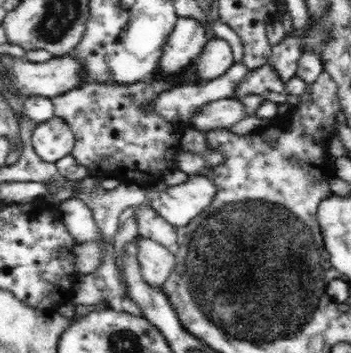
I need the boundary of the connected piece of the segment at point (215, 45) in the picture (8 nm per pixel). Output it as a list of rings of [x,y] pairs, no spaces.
[[[214,36],[205,41],[205,45],[197,57],[196,67],[201,80],[207,80],[225,73],[233,62],[229,41]]]

